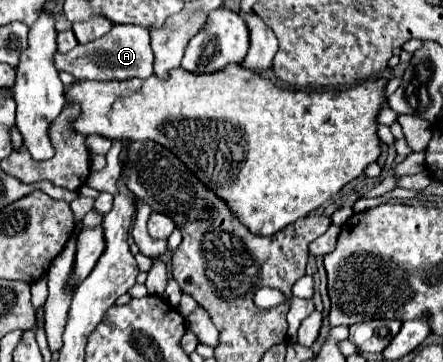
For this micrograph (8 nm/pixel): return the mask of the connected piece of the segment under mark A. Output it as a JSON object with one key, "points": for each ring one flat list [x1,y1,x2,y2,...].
{"points":[[113,25,113,29,95,39,93,43,77,45,73,51,53,55,53,63,57,63,59,71,67,71,75,75,77,81,111,81,111,79,147,79,153,75,153,52,150,46,150,35,147,29,137,25]]}

